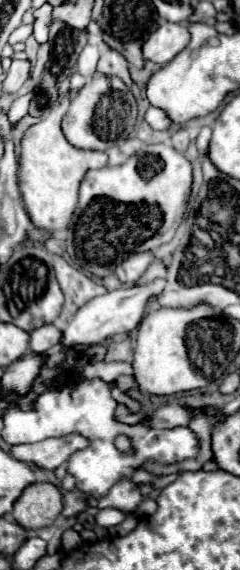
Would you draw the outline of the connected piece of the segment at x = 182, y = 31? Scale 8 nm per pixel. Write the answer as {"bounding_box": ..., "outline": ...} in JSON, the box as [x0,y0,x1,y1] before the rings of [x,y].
{"bounding_box":[142,22,190,64],"outline":[[[164,22],[148,36],[148,40],[142,46],[142,54],[146,60],[152,60],[156,64],[166,64],[180,50],[188,46],[188,40],[190,32],[186,26]]]}

